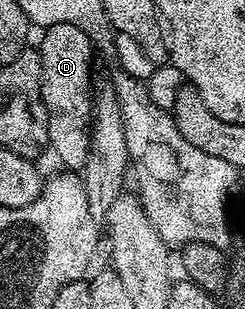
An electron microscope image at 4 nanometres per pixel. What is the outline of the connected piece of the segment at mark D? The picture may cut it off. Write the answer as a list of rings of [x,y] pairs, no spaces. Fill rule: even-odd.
[[[57,23],[56,25],[48,25],[42,30],[43,38],[37,42],[39,50],[39,58],[41,59],[41,95],[43,102],[47,108],[47,126],[49,127],[49,135],[47,136],[47,144],[50,152],[55,152],[55,157],[60,161],[62,168],[67,171],[82,170],[83,165],[87,161],[87,152],[91,146],[91,103],[93,100],[93,80],[91,81],[91,52],[93,53],[93,46],[89,35],[85,35],[85,31],[81,31],[81,27],[77,27],[73,23]]]

